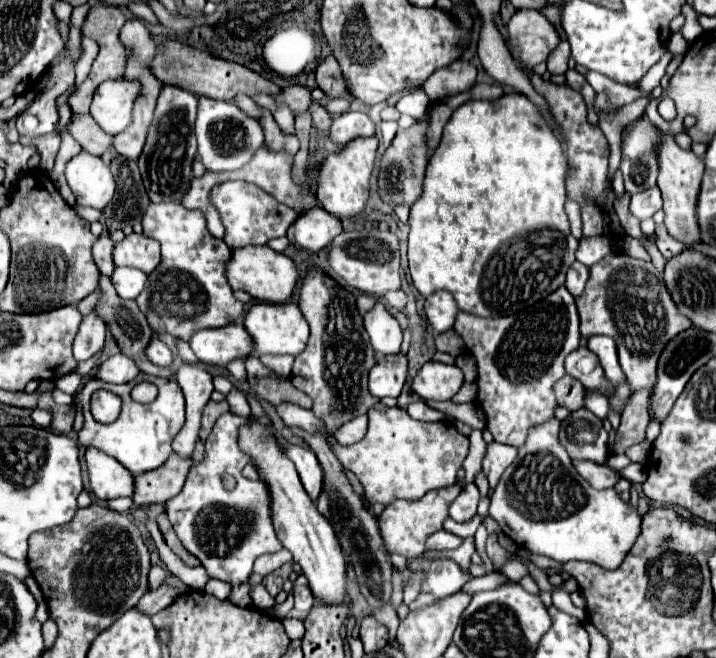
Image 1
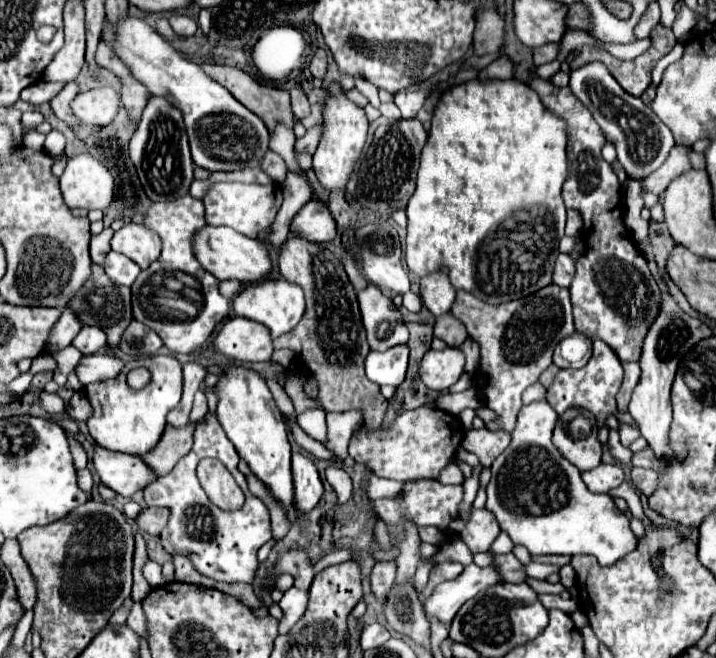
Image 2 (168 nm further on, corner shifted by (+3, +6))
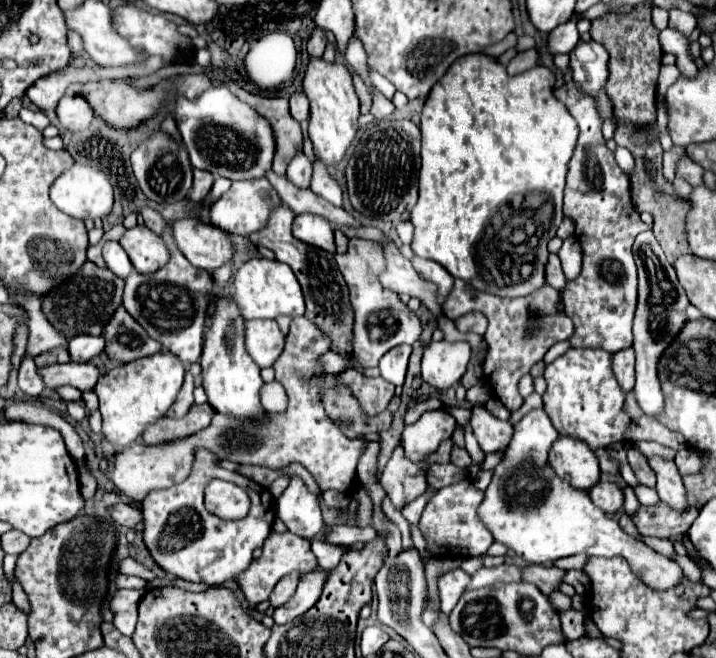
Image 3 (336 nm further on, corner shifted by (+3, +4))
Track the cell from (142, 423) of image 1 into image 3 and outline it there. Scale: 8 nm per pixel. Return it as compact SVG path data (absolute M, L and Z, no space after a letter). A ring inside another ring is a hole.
M160 350L140 360L132 360L128 364L120 364L102 374L98 384L94 386L94 392L100 398L104 438L120 448L126 448L132 442L136 442L136 438L142 436L146 426L162 418L166 410L172 406L182 386L182 380L184 380L182 362L176 356L172 356L172 352L166 350Z

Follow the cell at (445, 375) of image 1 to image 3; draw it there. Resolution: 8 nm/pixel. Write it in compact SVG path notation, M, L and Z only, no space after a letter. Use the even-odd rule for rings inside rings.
M430 342L422 358L422 378L430 386L444 390L460 382L470 360L468 342Z

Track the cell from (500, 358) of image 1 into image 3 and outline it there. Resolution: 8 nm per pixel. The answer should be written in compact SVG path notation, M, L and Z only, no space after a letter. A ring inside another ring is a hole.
M456 278L452 292L446 296L442 310L444 316L454 320L460 318L462 312L480 310L488 318L488 330L484 340L488 342L488 354L484 362L484 374L496 394L498 400L508 410L516 410L522 404L522 396L518 394L518 380L530 372L532 364L544 358L548 348L560 340L568 340L572 336L572 320L558 312L558 296L560 292L552 286L544 284L536 292L524 298L502 298L502 296L488 296L486 292L476 292L468 282Z

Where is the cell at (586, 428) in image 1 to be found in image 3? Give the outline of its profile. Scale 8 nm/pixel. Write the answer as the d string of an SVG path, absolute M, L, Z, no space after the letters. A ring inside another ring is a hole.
M560 436L552 448L548 462L558 476L568 476L570 484L578 490L588 492L592 484L600 480L600 468L594 452L580 440Z

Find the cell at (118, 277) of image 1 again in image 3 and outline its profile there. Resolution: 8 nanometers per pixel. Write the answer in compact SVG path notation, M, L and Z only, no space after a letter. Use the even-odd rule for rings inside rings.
M112 240L104 242L102 254L104 254L104 260L108 264L108 270L112 270L116 276L126 278L134 270L134 266L132 266L128 254L124 252L124 248L120 246L120 242L116 242L116 240L114 242Z

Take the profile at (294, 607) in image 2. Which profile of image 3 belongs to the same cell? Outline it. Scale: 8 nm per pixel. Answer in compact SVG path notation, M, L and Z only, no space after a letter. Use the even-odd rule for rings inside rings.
M318 568L316 572L308 572L304 576L300 576L300 584L296 594L280 608L274 610L272 618L276 624L286 624L292 622L296 616L302 616L304 612L308 612L320 598L320 592L326 584L326 576L328 572L324 568Z

